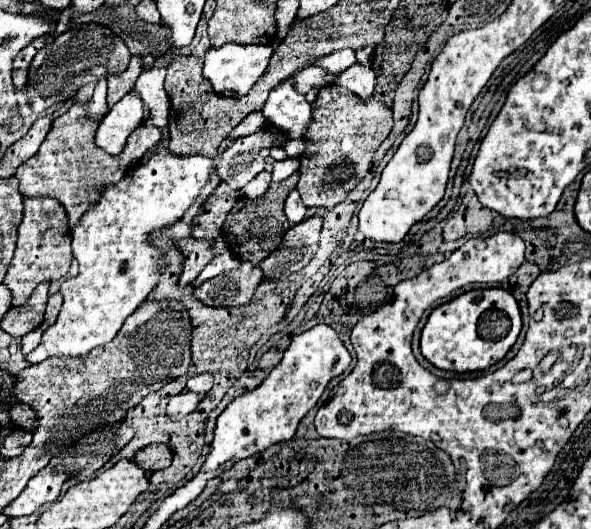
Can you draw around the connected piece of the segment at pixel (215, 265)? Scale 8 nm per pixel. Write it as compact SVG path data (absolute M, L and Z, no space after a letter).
M227 250L227 252L223 252L223 254L217 254L217 256L203 268L203 272L197 276L197 280L193 282L193 286L197 288L197 286L201 286L201 284L207 282L207 280L211 280L211 278L215 278L215 276L227 272L227 270L237 268L239 264L241 264L241 260L239 260L231 250Z

